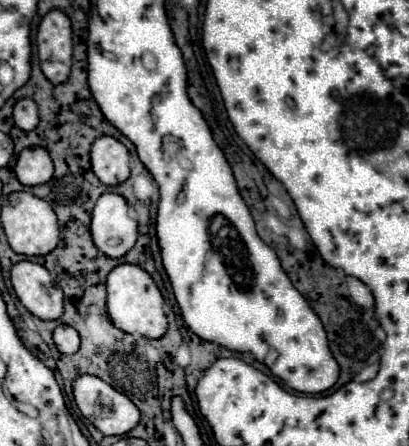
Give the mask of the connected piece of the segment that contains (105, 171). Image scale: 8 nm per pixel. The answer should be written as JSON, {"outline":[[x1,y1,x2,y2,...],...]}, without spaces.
{"outline":[[100,136,90,152,94,174,108,186,120,184,130,176,130,152,114,136]]}

